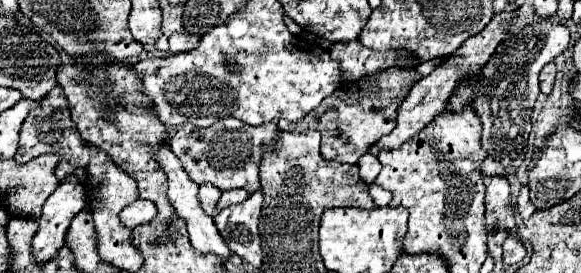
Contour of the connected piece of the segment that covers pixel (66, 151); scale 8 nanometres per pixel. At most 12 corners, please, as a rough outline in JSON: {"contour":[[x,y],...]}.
{"contour":[[56,86],[20,128],[18,162],[56,154],[58,180],[88,150]]}

